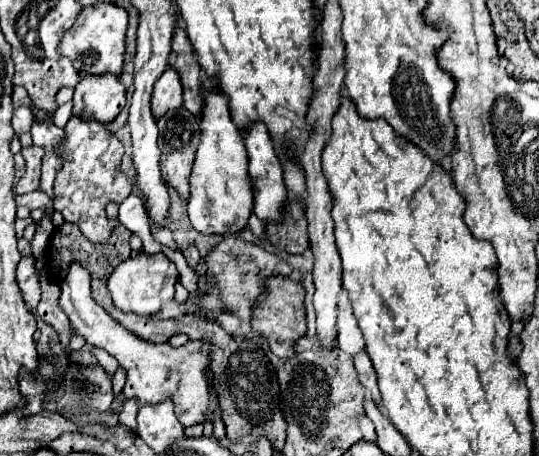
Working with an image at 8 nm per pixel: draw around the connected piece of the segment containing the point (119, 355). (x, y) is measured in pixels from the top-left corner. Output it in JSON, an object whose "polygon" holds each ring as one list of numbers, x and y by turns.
{"polygon":[[71,264,69,266,65,282,61,282,59,304,65,310,65,314,69,316,71,326,87,340,87,344,91,344,95,348,101,348,101,350,109,352,113,358,117,358,119,366,125,370,123,394,127,398,135,398,139,402,139,406,159,404,163,400,171,400,173,406,175,406,175,416,181,420,181,424,185,428,193,426,193,424,205,424,205,422,213,424,213,414,219,410,219,406,217,406,217,394,215,394,213,386,209,384,209,380,207,380,207,370,209,370,209,362,211,362,211,344,209,342,205,342,205,340,191,340,191,342,187,342,181,348,173,348,171,344,153,344,153,342,147,342,147,340,135,336,133,332,129,332,127,328,117,324,101,306,95,304,95,300,91,298,89,274,85,274,79,264]]}

